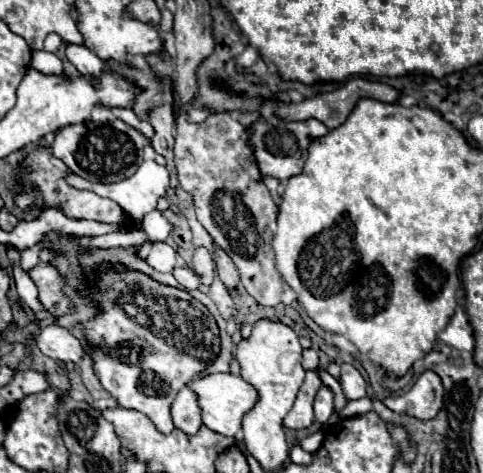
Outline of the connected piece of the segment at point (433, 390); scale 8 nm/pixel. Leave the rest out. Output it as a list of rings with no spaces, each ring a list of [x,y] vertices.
[[[424,371],[414,387],[398,397],[386,397],[384,403],[400,415],[416,417],[416,419],[432,419],[442,407],[442,381],[434,371]]]

